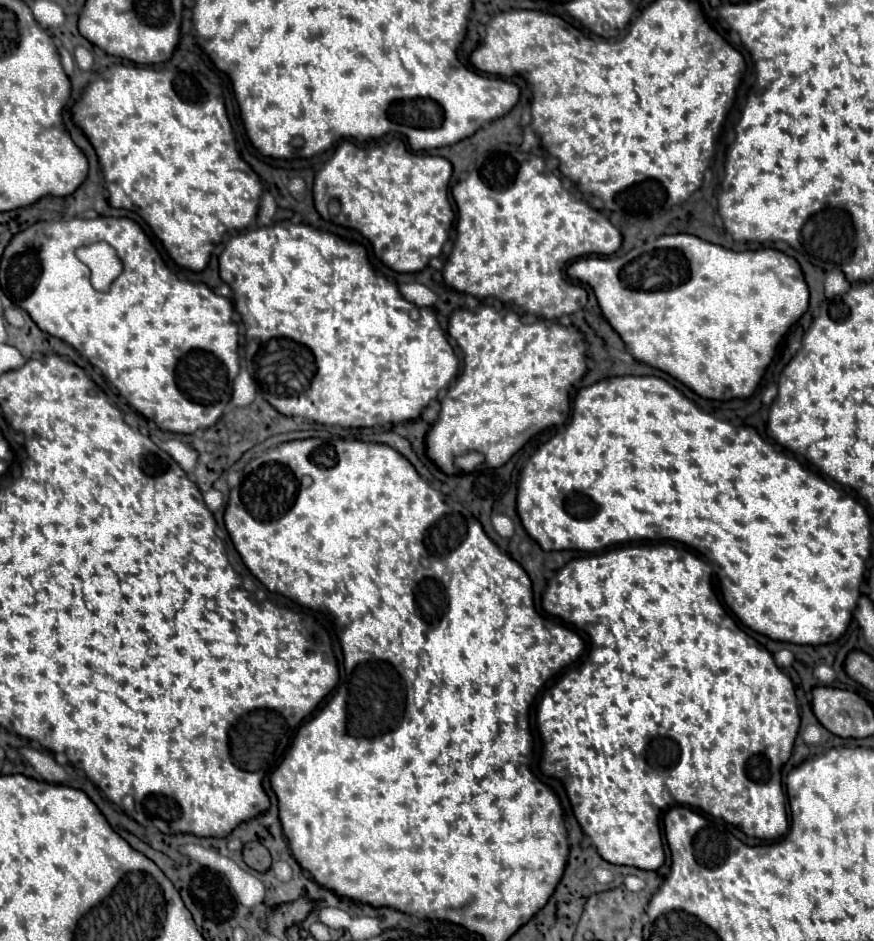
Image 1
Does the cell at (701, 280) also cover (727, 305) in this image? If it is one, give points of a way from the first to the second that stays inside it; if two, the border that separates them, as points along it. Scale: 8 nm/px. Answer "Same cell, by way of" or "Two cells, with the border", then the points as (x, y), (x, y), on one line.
Same cell, by way of (715, 295)

